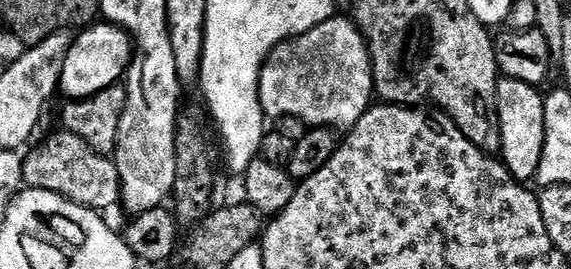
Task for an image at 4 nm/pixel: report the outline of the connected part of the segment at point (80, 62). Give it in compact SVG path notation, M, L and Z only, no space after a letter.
M101 21L80 33L69 48L59 83L60 92L65 93L71 101L93 97L99 91L118 84L128 74L135 56L132 36L120 26Z

